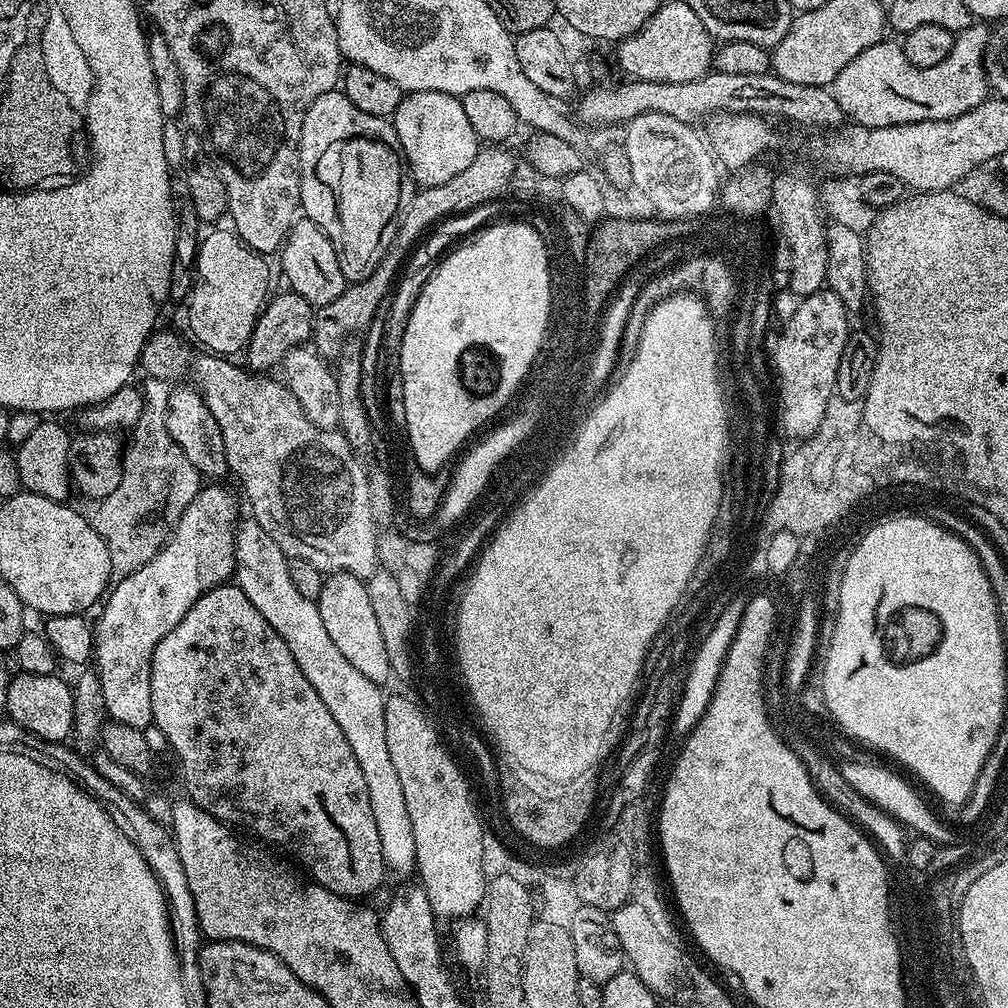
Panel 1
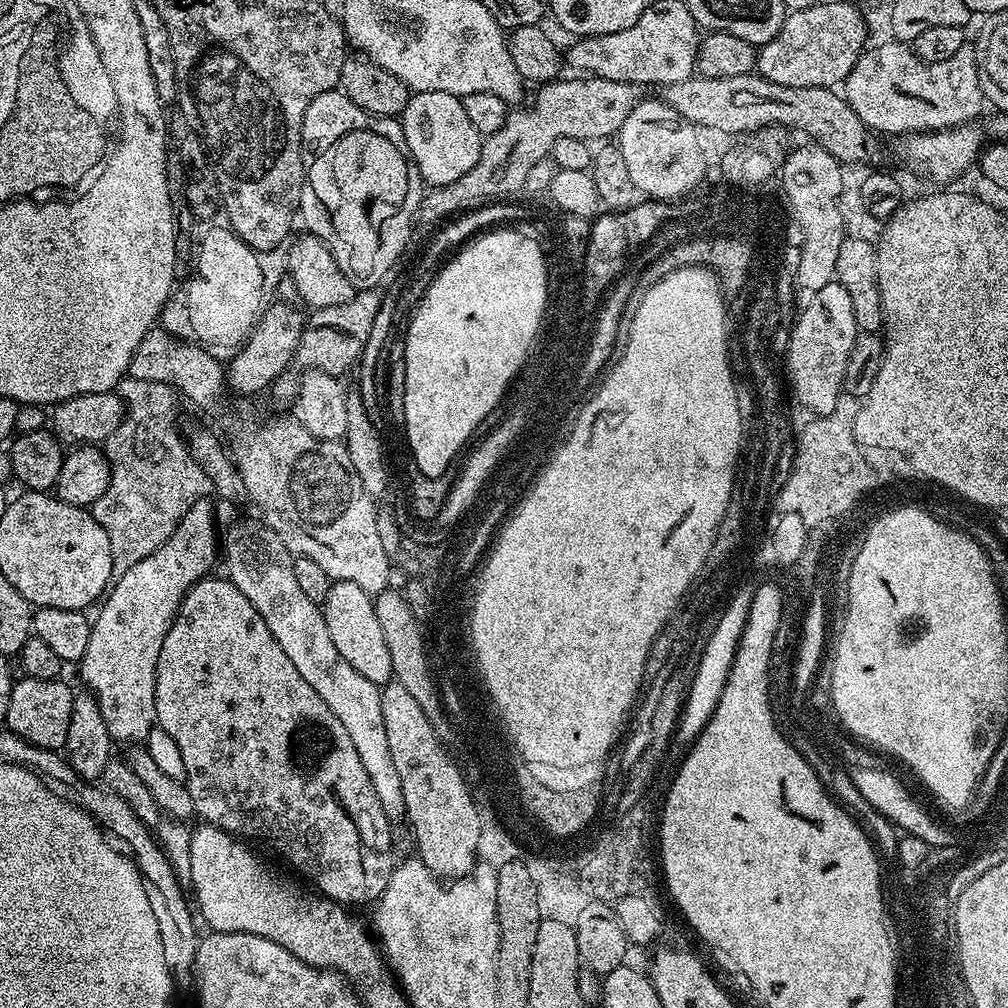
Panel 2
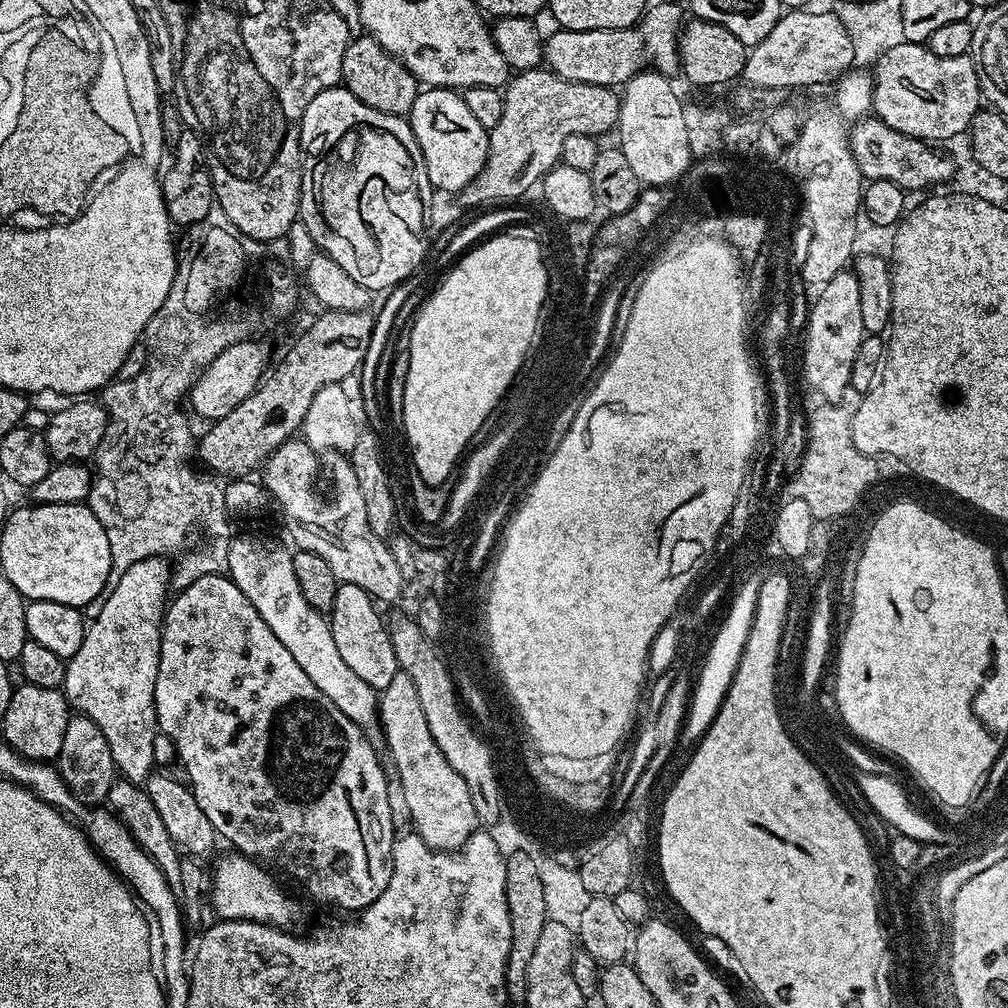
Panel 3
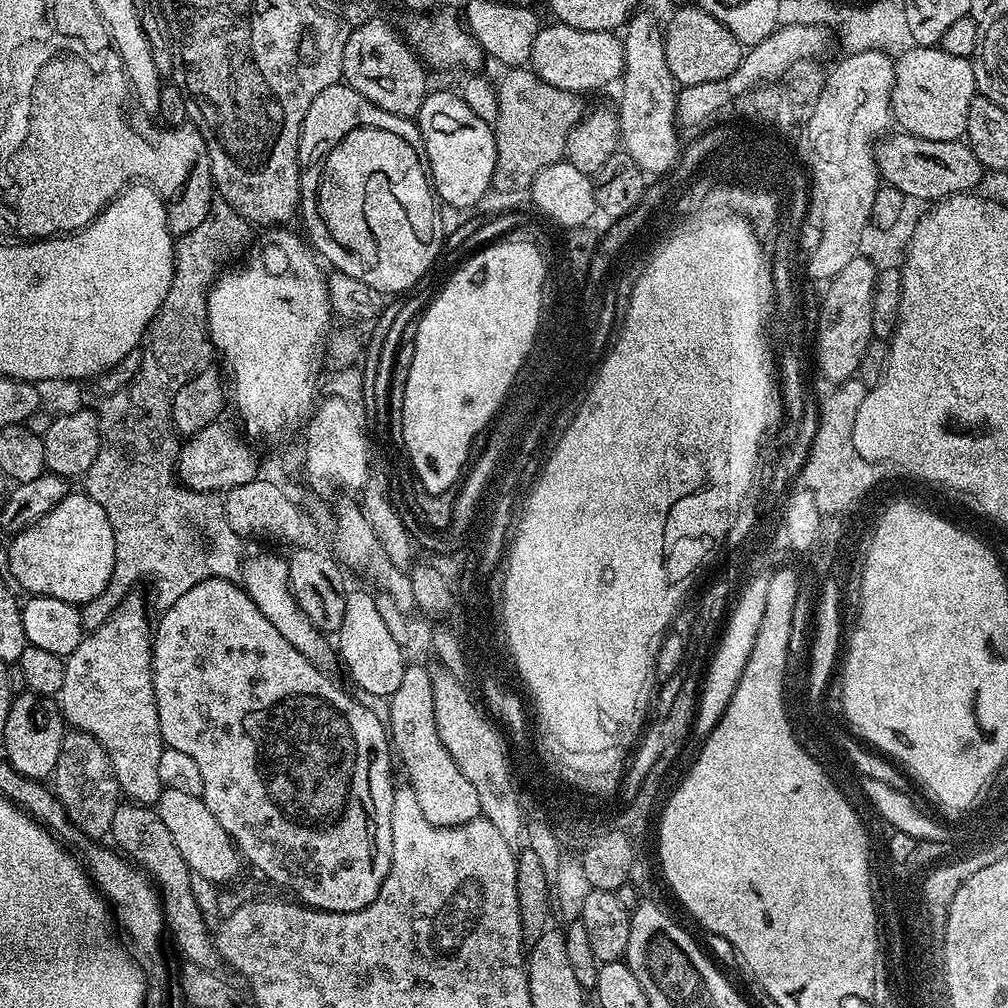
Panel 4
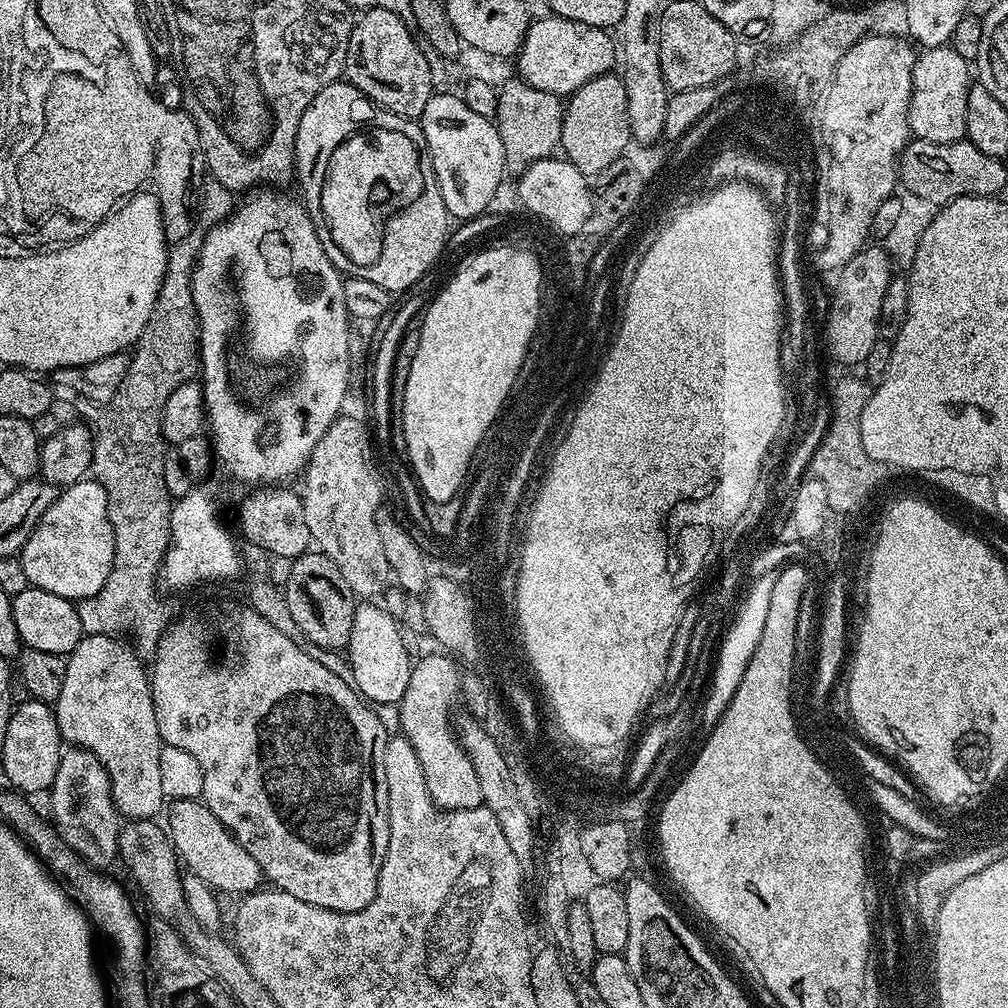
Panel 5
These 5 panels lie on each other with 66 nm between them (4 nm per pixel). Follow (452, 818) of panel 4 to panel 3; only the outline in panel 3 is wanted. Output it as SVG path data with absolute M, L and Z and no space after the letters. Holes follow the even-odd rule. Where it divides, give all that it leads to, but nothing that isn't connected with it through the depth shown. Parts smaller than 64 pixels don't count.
M396 672L390 686L382 689L378 696L378 715L382 725L382 740L388 743L388 752L392 755L392 764L396 767L396 776L400 779L400 788L404 791L404 804L412 815L415 835L421 836L430 847L437 852L454 852L463 848L466 841L477 831L478 823L472 791L466 782L462 782L462 774L446 762L446 754L438 750L438 742L434 742L434 734L430 734L430 726L426 726L426 713L422 711L422 702L418 700L418 686L405 672Z

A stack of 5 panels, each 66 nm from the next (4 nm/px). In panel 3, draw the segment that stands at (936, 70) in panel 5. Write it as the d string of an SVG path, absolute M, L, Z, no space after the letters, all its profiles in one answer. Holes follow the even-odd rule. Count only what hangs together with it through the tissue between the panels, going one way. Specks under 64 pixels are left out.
M905 42L882 54L874 64L874 99L872 112L876 119L886 122L894 130L919 140L940 142L962 137L969 131L971 120L982 108L982 95L975 62L971 55L958 58L938 58L924 44Z

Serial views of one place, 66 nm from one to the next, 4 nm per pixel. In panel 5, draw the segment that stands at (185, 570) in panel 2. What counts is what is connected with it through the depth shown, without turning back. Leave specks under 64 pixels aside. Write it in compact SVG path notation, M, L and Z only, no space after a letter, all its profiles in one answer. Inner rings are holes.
M83 635L73 652L67 653L66 682L62 694L54 702L61 741L74 748L93 752L102 762L112 783L116 811L128 820L150 820L166 808L162 792L159 754L162 741L158 734L158 718L154 714L154 698L149 673L131 643L119 635Z

